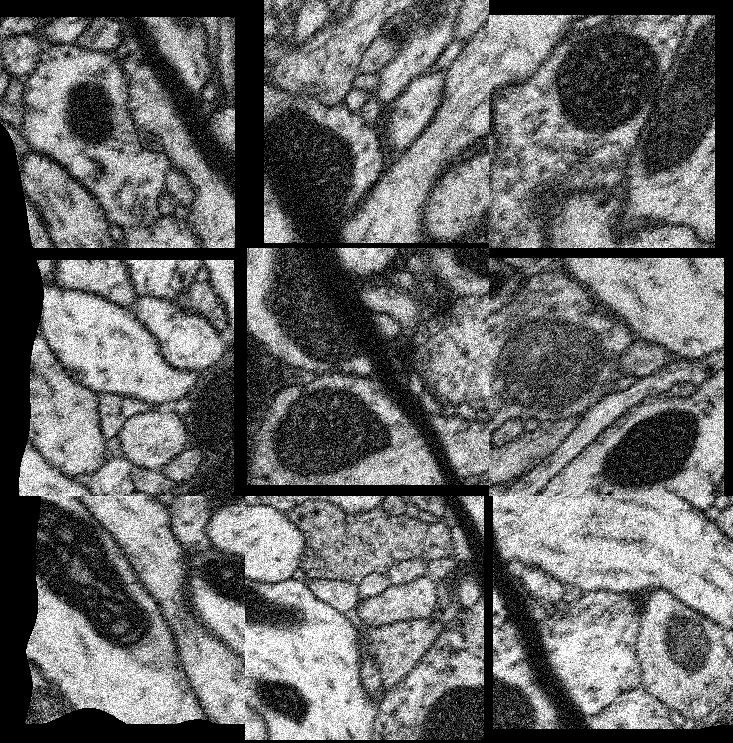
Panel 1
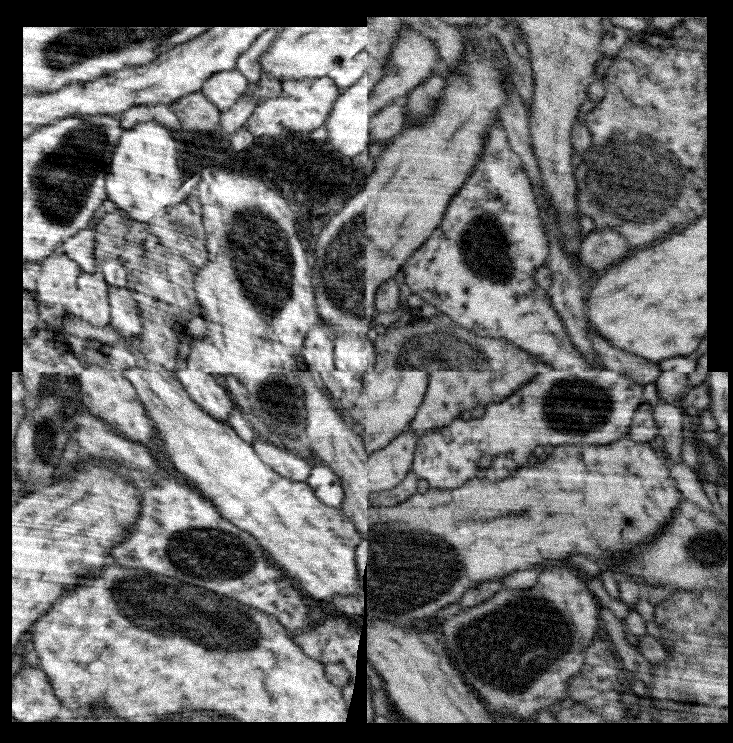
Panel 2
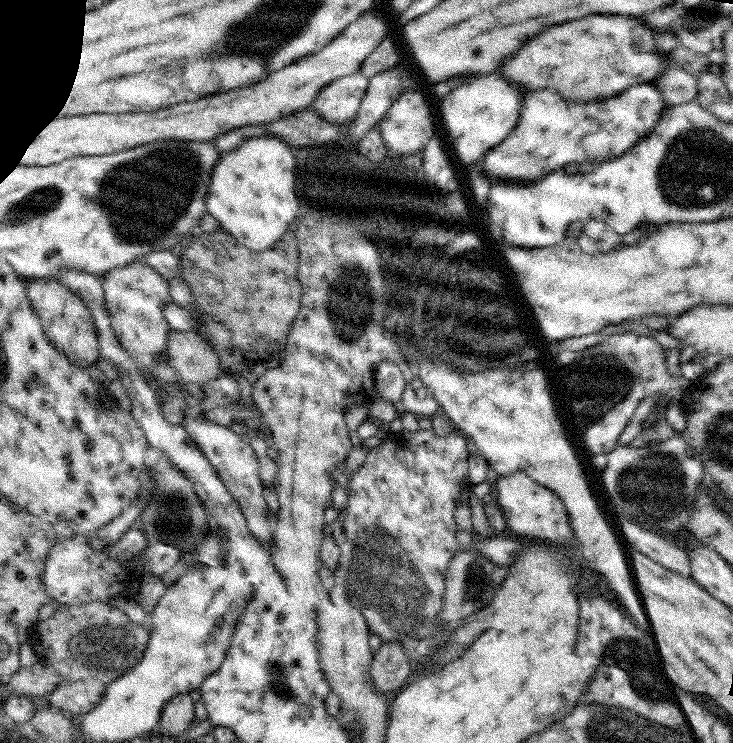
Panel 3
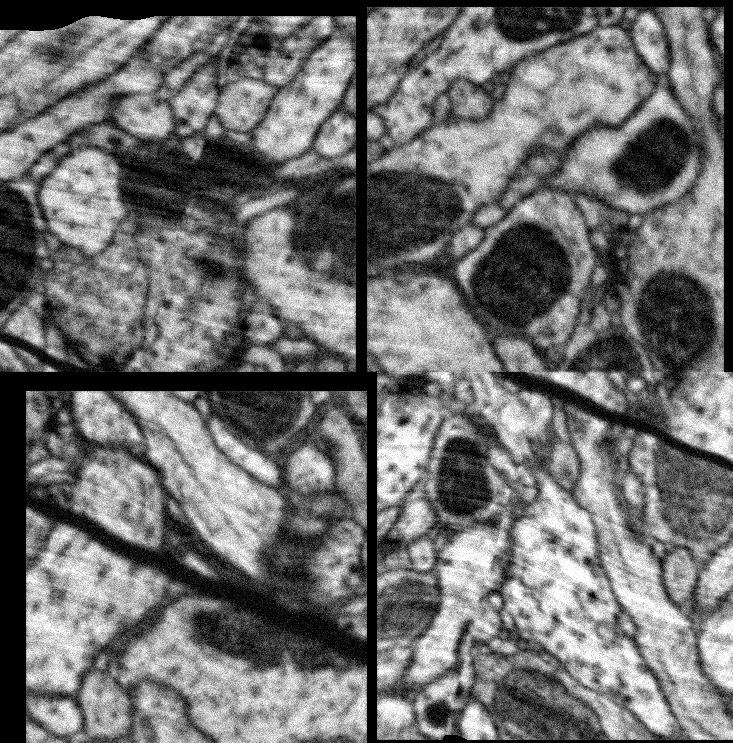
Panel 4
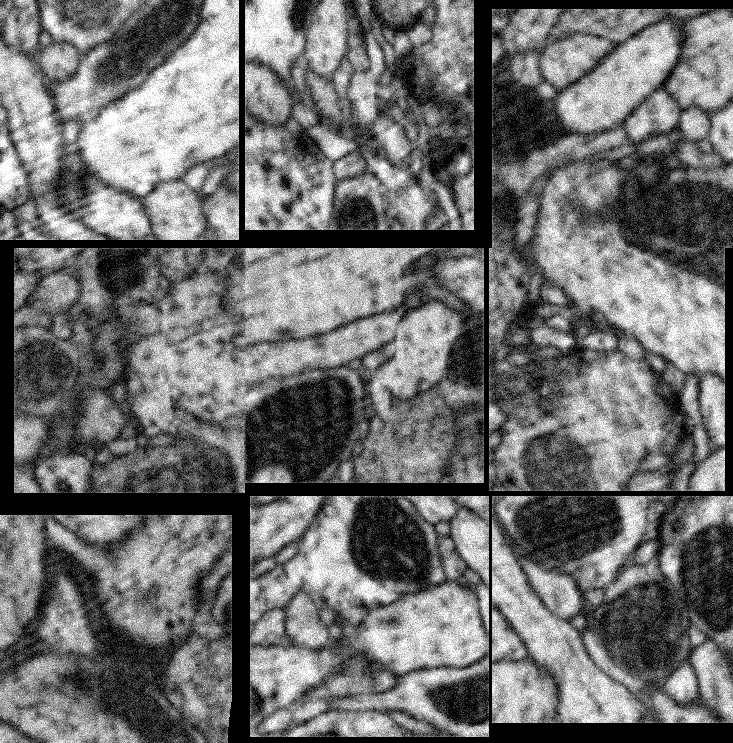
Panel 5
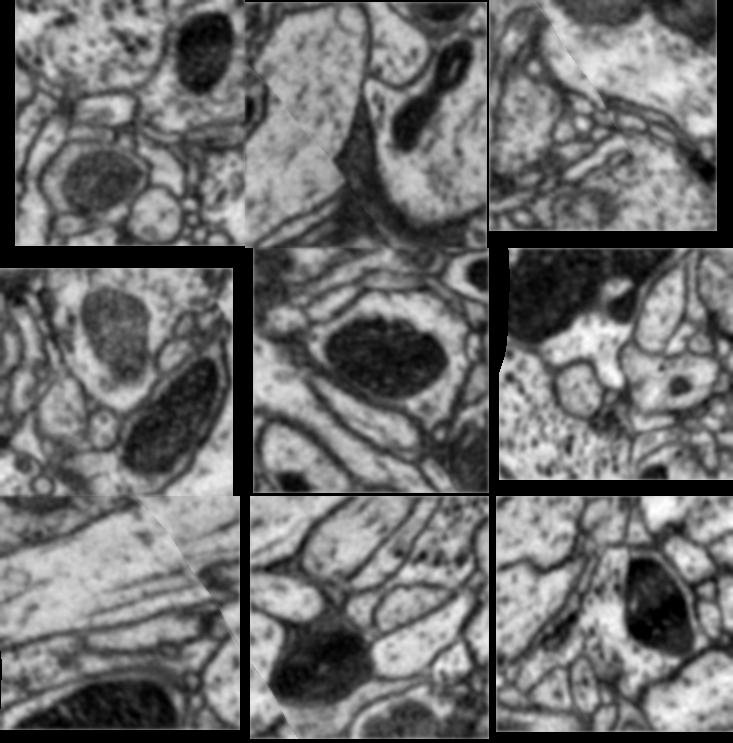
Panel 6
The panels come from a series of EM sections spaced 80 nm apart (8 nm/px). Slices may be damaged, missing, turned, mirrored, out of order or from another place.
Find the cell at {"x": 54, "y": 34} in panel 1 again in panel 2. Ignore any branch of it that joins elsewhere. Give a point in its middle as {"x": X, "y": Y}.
{"x": 668, "y": 416}

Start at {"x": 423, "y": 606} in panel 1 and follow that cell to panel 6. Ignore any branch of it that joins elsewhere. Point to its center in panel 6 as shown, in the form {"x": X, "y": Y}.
{"x": 663, "y": 312}

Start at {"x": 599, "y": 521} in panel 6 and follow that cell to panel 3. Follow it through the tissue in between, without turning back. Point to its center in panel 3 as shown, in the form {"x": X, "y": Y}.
{"x": 678, "y": 87}

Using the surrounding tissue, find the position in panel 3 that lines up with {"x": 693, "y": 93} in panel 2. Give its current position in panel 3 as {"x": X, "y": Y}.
{"x": 435, "y": 507}

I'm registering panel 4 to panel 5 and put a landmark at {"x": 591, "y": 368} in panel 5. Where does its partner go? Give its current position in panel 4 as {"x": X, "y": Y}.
{"x": 692, "y": 381}

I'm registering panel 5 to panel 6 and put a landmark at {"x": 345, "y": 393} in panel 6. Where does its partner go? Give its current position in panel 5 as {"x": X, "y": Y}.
{"x": 529, "y": 556}

